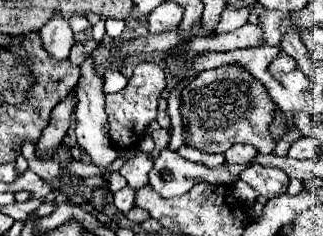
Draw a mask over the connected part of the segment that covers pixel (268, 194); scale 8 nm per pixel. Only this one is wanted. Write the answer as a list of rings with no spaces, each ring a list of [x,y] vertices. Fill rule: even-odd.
[[[251,164],[249,168],[245,168],[241,180],[245,180],[249,186],[257,188],[255,192],[269,200],[285,194],[287,186],[289,186],[289,178],[287,178],[287,174],[283,174],[283,170],[263,168],[259,164]]]

